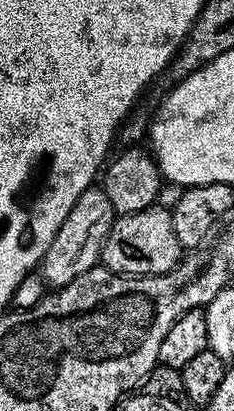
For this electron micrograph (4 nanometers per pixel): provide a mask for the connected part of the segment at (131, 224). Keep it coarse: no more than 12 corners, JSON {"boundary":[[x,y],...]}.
{"boundary":[[167,207],[119,215],[99,261],[114,274],[180,263]]}

